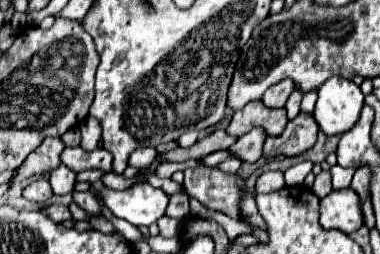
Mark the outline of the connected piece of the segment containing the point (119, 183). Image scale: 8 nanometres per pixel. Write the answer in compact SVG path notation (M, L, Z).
M113 172L105 173L101 178L102 183L113 190L125 190L135 183L137 176L127 179L124 175L117 175Z

